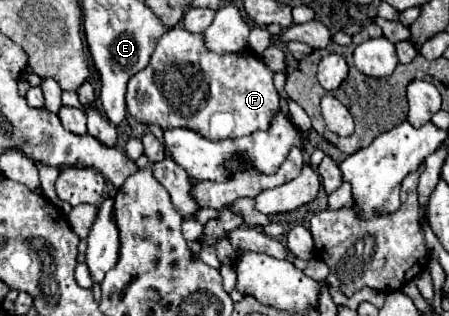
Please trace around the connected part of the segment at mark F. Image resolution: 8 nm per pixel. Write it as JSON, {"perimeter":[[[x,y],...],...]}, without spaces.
{"perimeter":[[[174,27],[160,37],[150,63],[128,81],[126,105],[128,113],[142,125],[148,123],[162,129],[190,127],[212,141],[234,139],[270,127],[270,119],[280,107],[280,95],[274,87],[272,77],[274,73],[252,51],[216,55],[206,49],[200,33],[188,33],[182,27]]]}

